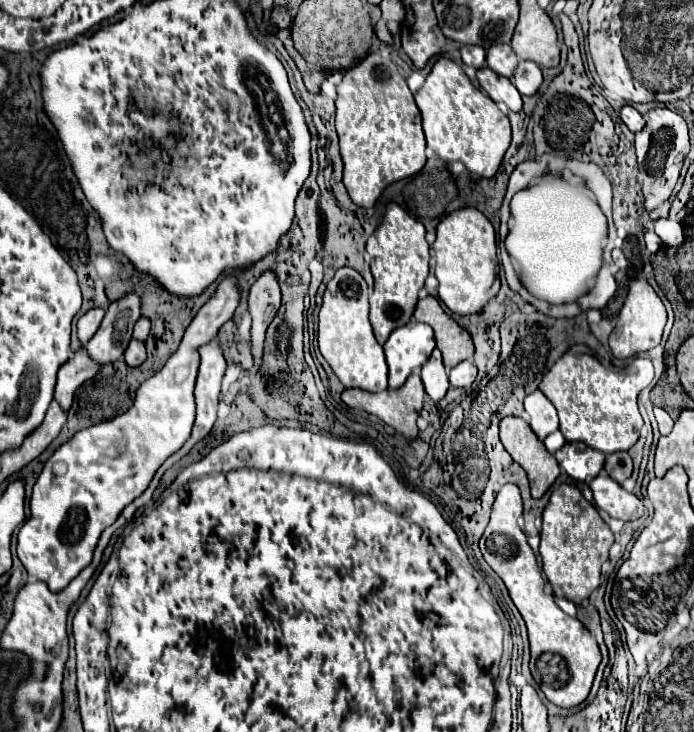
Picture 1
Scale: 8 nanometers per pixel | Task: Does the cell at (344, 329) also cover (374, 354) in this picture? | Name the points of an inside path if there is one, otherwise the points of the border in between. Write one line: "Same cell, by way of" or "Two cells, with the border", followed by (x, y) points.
Same cell, by way of (364, 360)

